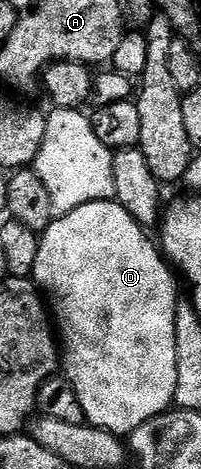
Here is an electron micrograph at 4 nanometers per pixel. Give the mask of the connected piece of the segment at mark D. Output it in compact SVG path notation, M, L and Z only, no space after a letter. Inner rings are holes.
M115 199L108 201L92 201L70 213L60 214L39 237L39 255L35 259L32 280L47 298L60 344L63 346L63 376L71 383L75 395L79 399L79 407L83 407L86 422L97 429L106 429L109 433L128 435L143 423L170 412L177 395L177 348L175 347L175 319L177 318L177 281L174 270L163 256L148 232L142 229L123 206Z

